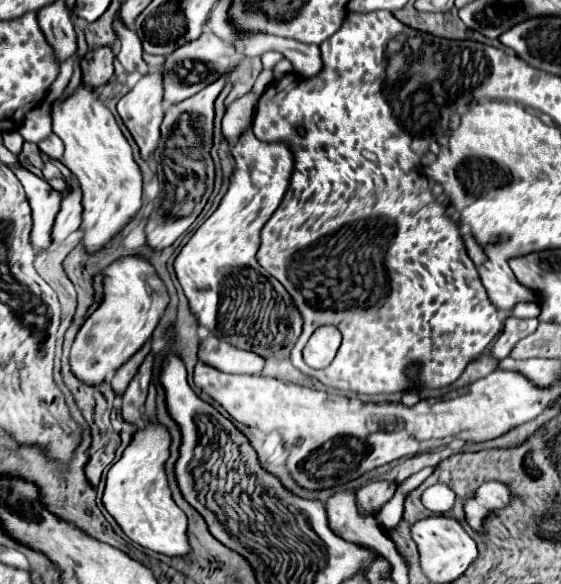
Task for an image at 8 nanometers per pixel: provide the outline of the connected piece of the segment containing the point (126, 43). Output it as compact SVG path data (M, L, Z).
M118 17L114 19L114 29L118 33L118 53L116 53L116 59L120 61L120 65L124 67L126 73L134 73L138 71L140 75L146 75L148 73L148 65L144 63L142 59L142 43L138 39L138 35L130 29L126 29Z

